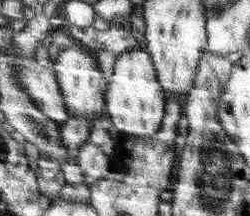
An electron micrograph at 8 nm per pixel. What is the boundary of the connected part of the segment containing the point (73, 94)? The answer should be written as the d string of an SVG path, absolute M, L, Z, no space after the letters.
M78 43L61 52L55 70L67 101L67 109L71 113L71 119L62 125L63 141L72 151L77 151L90 141L95 128L94 121L107 113L107 94L111 89L112 77L106 77L101 70L97 53Z

